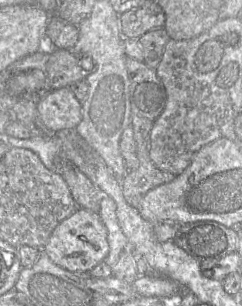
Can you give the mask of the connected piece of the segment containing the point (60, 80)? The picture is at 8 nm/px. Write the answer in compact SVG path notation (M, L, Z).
M51 49L47 63L51 89L70 87L92 73L92 69L89 71L82 67L78 57L73 50Z

